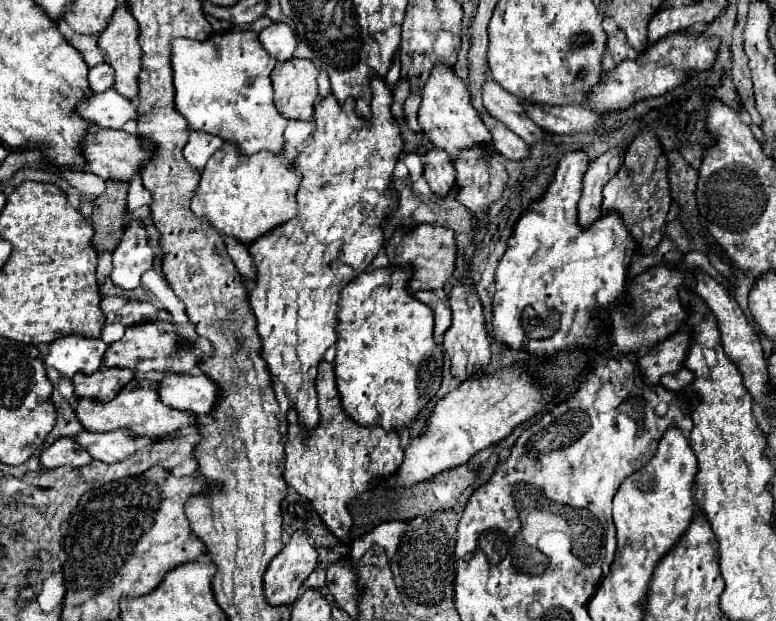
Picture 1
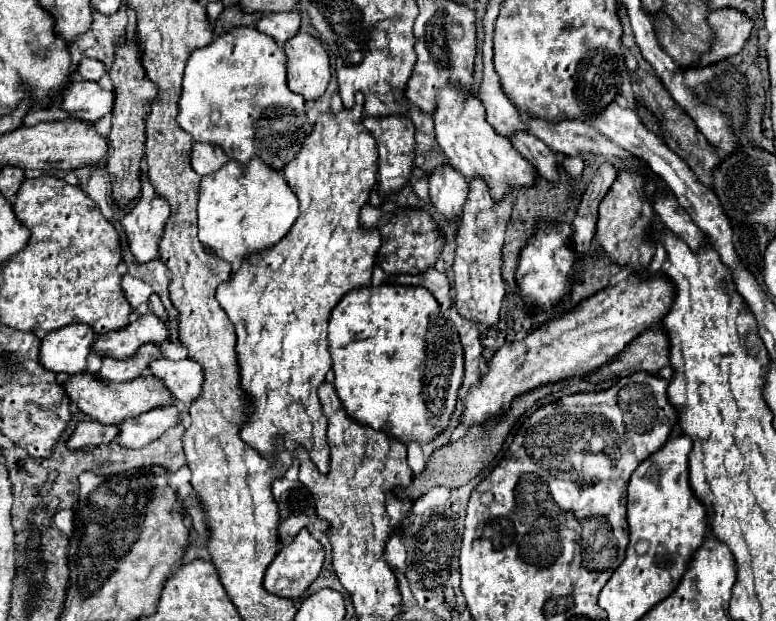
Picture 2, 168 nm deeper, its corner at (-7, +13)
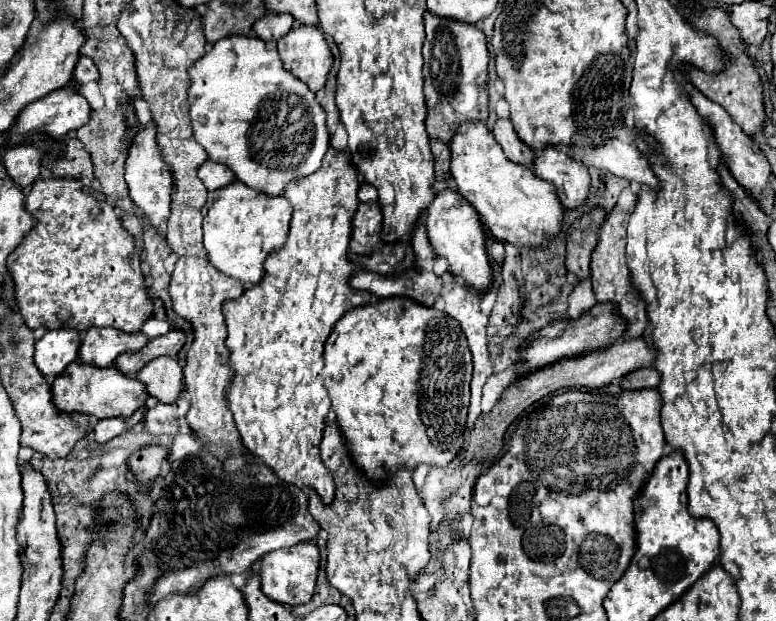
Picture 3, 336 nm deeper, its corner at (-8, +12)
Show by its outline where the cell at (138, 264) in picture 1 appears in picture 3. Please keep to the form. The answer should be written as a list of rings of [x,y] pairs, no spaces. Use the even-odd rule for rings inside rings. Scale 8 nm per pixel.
[[[154,122],[148,128],[140,128],[130,148],[126,160],[126,184],[130,198],[142,210],[152,226],[160,226],[170,216],[170,194],[172,194],[172,174],[166,162],[162,160],[160,148],[156,144],[156,126]]]

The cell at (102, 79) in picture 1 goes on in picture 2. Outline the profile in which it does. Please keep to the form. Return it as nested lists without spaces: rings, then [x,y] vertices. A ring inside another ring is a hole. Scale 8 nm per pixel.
[[[83,57],[81,63],[79,63],[77,73],[79,73],[81,79],[87,79],[87,81],[99,81],[99,79],[107,73],[107,69],[105,69],[105,65],[103,65],[101,61],[97,61],[97,59],[89,59],[89,57]]]

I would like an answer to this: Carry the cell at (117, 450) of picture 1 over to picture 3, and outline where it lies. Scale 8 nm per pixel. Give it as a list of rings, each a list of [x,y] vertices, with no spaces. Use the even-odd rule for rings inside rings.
[[[180,396],[178,400],[174,400],[172,404],[162,404],[158,402],[154,408],[150,408],[146,412],[146,430],[150,434],[188,434],[192,438],[194,432],[190,428],[190,424],[186,424],[186,412],[188,412],[188,398]]]

